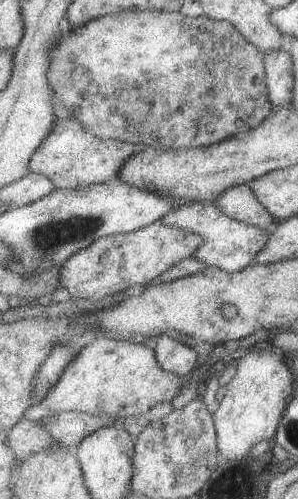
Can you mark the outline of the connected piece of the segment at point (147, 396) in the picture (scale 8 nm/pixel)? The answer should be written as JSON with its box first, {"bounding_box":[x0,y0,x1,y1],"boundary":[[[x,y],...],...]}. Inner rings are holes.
{"bounding_box":[26,337,183,421],"boundary":[[[96,337],[91,344],[77,351],[78,357],[73,360],[76,363],[64,369],[64,379],[52,387],[51,393],[39,403],[40,407],[28,409],[26,419],[39,421],[67,411],[124,418],[130,415],[147,416],[152,407],[172,401],[182,389],[183,377],[166,371],[158,363],[155,348],[150,345]]]}

